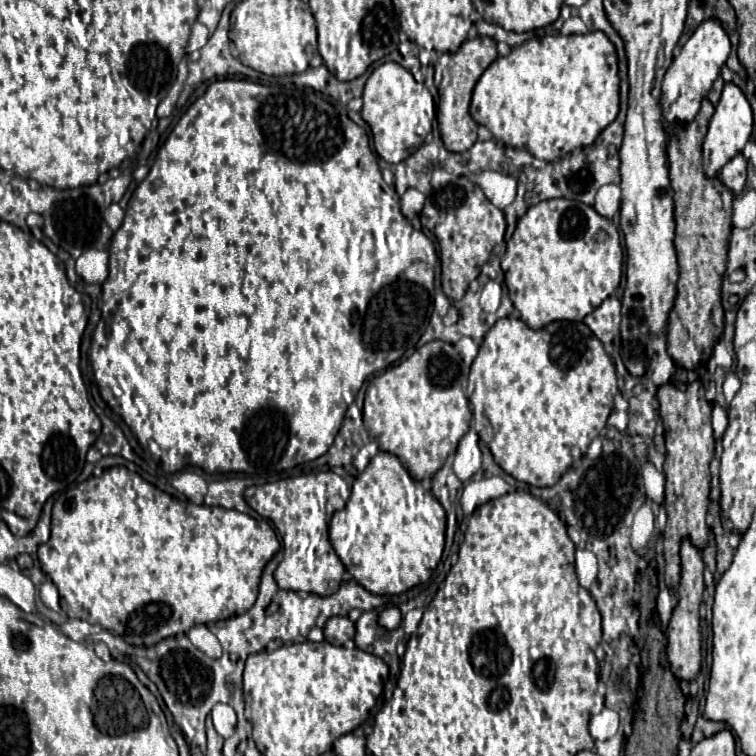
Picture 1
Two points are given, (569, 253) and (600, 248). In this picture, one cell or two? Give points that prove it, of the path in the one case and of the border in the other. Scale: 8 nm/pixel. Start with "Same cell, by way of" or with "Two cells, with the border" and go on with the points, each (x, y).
Same cell, by way of (572, 244), (579, 249), (595, 259)

